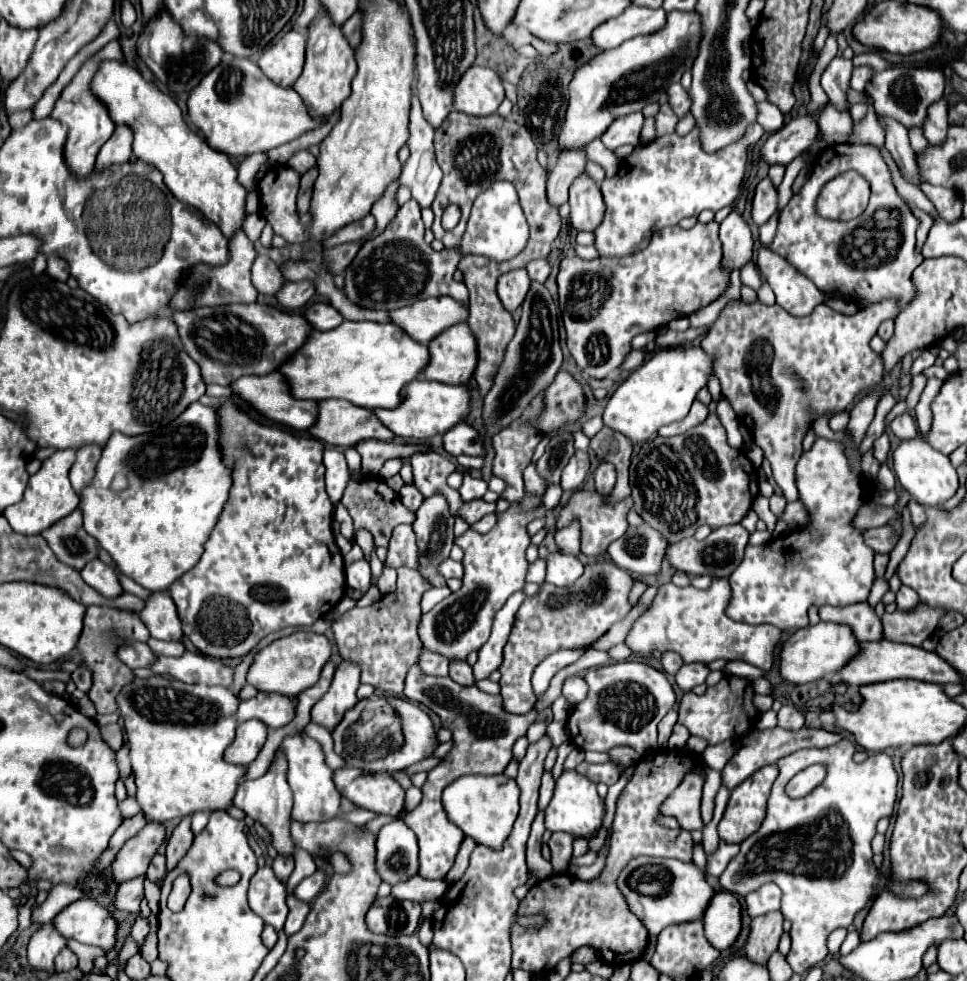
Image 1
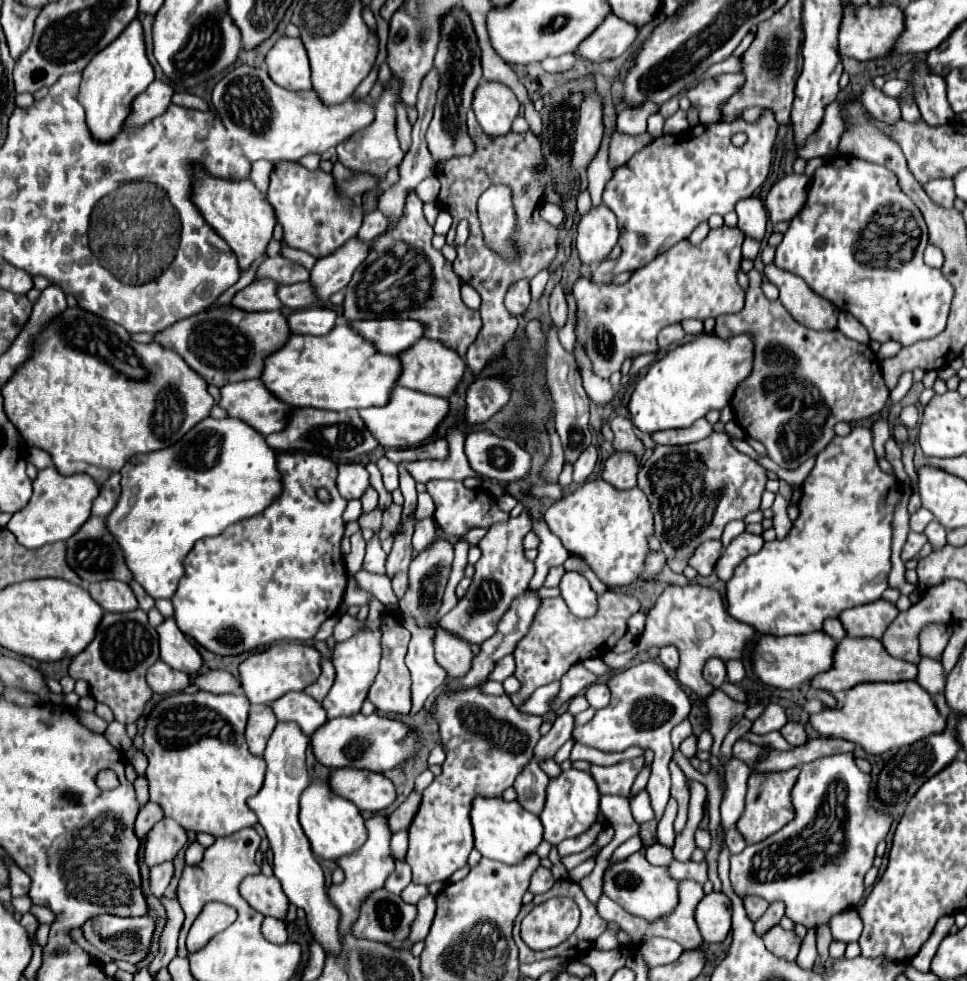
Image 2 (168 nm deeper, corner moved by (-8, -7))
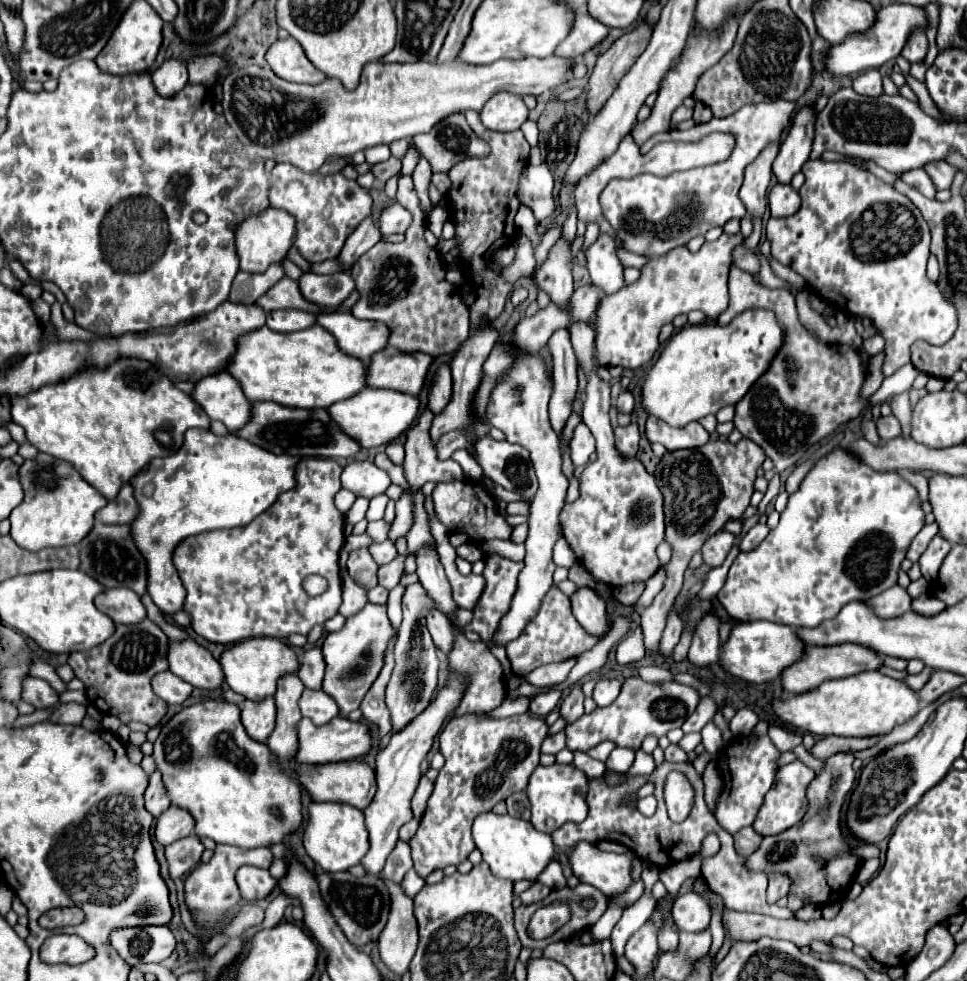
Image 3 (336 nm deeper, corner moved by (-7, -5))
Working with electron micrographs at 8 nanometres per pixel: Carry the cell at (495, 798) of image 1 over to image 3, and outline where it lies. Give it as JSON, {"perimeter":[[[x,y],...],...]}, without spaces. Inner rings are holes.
{"perimeter":[[[485,812],[477,816],[473,824],[473,840],[483,854],[483,860],[491,866],[493,874],[499,878],[509,878],[513,882],[523,878],[537,880],[537,874],[549,864],[555,854],[555,846],[549,834],[537,832],[527,820],[511,818],[509,814]]]}

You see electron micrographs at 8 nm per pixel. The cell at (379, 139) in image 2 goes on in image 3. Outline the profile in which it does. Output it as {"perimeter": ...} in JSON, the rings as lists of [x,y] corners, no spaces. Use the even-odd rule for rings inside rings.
{"perimeter":[[[381,144],[381,146],[373,146],[373,148],[367,148],[363,150],[365,152],[365,160],[369,164],[379,164],[379,162],[385,162],[391,158],[391,152],[389,152],[389,146]]]}

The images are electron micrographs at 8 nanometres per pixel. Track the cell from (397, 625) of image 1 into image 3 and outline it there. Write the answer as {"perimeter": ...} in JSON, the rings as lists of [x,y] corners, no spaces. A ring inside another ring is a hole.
{"perimeter":[[[395,638],[389,642],[389,648],[385,652],[385,664],[377,676],[377,680],[373,682],[373,686],[369,688],[369,692],[365,694],[363,702],[361,702],[361,712],[363,712],[363,720],[365,722],[373,722],[379,726],[379,734],[385,736],[391,730],[391,720],[389,720],[389,708],[385,704],[385,688],[395,664],[395,656],[393,656],[393,644]]]}

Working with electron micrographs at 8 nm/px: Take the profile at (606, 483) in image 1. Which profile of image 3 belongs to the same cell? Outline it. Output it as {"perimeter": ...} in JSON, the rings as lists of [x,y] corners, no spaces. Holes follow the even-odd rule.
{"perimeter":[[[635,424],[627,428],[615,428],[615,448],[623,458],[635,458],[639,450],[639,430]]]}

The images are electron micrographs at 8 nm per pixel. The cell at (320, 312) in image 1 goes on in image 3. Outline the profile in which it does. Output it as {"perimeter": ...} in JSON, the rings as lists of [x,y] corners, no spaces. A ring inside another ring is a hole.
{"perimeter":[[[275,310],[267,314],[267,326],[275,332],[297,332],[317,324],[317,314],[305,310]]]}

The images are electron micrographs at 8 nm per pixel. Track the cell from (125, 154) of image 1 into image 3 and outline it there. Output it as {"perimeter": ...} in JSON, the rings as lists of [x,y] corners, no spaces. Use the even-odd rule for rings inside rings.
{"perimeter":[[[167,60],[163,62],[161,68],[157,68],[151,74],[155,92],[159,92],[159,96],[173,96],[177,94],[181,88],[185,88],[187,84],[187,66],[179,60]]]}

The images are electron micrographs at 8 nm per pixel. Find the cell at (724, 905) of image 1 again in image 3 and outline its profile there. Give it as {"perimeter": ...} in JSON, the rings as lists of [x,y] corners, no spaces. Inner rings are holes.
{"perimeter":[[[683,894],[673,904],[673,920],[683,932],[703,932],[711,922],[711,906],[701,894]]]}

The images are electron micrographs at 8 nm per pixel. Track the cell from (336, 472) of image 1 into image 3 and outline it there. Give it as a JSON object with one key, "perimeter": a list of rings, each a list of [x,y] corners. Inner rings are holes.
{"perimeter":[[[355,460],[343,468],[341,484],[343,484],[343,488],[347,488],[349,492],[353,492],[357,496],[373,498],[377,494],[383,494],[389,488],[391,480],[389,480],[387,472],[377,468],[373,462]]]}

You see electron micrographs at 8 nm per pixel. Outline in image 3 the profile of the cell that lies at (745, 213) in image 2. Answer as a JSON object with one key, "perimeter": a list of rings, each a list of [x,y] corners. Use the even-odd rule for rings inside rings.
{"perimeter":[[[771,144],[745,170],[745,182],[743,182],[741,190],[739,190],[739,198],[745,204],[747,216],[751,220],[761,218],[765,214],[765,208],[767,208],[765,194],[767,194],[769,180],[771,180],[771,164],[773,164],[777,152],[779,152],[779,144]]]}

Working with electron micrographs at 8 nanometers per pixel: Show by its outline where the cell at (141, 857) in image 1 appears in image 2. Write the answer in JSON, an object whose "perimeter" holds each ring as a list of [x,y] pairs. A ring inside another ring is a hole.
{"perimeter":[[[162,818],[146,836],[144,860],[148,866],[174,860],[174,856],[182,850],[186,842],[188,842],[186,830],[174,818]]]}

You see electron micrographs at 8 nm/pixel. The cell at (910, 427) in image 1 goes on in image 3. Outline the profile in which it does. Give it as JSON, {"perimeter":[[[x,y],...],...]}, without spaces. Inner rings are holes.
{"perimeter":[[[881,416],[877,420],[877,430],[879,430],[881,440],[893,440],[901,436],[901,424],[895,416]]]}

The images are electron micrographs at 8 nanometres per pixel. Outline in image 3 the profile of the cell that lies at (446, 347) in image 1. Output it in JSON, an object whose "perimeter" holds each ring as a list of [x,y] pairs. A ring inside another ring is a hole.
{"perimeter":[[[389,346],[371,358],[367,384],[419,396],[431,362],[433,358],[425,352],[399,352]]]}

